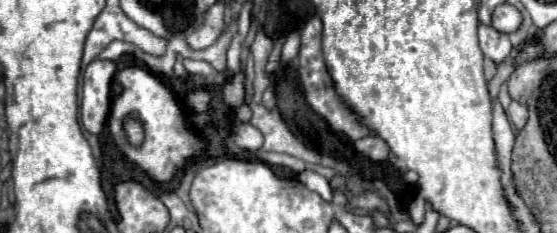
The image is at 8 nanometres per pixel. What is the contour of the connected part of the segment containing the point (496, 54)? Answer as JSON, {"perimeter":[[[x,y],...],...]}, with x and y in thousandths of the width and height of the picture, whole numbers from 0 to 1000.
{"perimeter":[[[858,103],[858,155],[862,155],[862,206],[869,223],[869,240],[883,249],[887,275],[901,275],[916,223],[919,223],[919,189],[912,146],[905,137],[890,137],[883,112],[873,103]]]}

